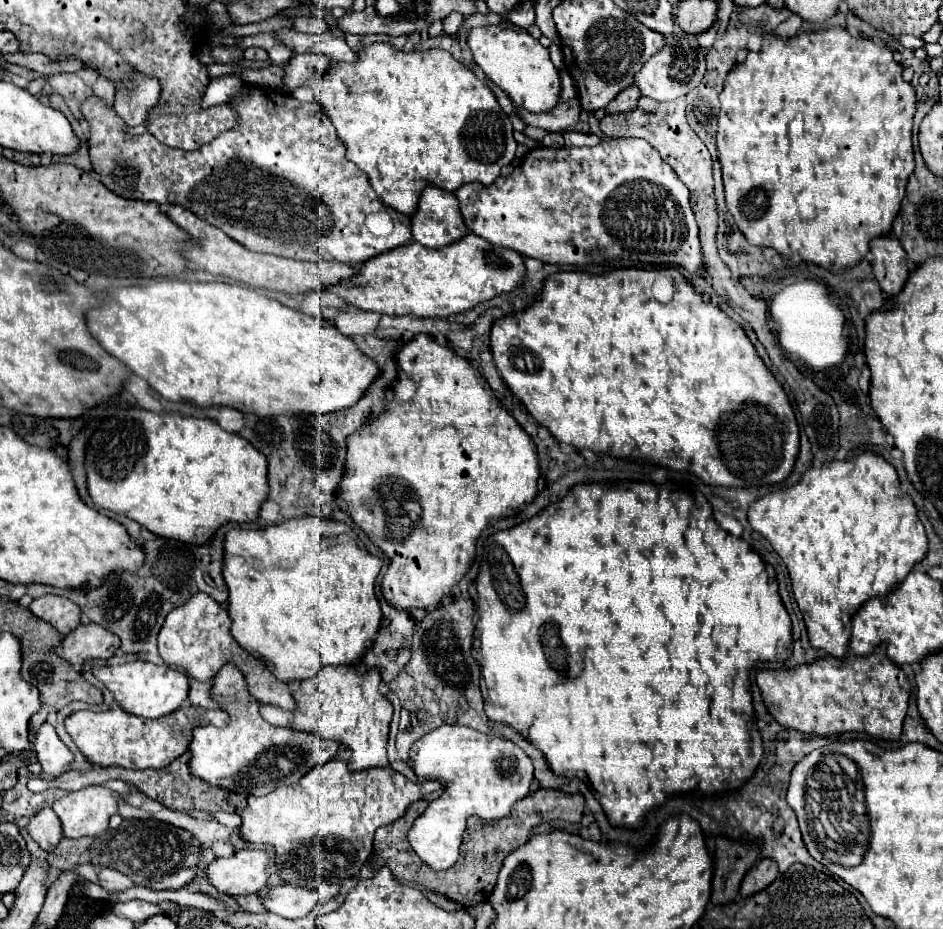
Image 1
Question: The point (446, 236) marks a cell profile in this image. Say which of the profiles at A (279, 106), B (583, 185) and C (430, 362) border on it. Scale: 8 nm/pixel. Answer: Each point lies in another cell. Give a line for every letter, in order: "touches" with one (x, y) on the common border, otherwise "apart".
A: touches (411, 227)
B: touches (461, 212)
C: apart

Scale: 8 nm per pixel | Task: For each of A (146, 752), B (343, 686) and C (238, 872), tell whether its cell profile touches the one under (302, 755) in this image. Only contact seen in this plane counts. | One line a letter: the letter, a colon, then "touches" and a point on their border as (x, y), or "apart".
A: touches (191, 737)
B: touches (295, 728)
C: apart

